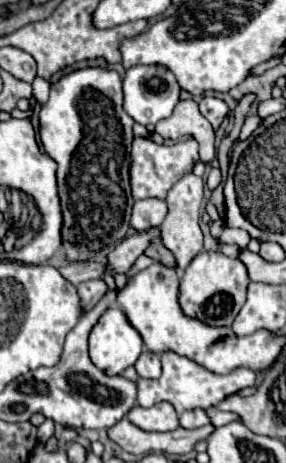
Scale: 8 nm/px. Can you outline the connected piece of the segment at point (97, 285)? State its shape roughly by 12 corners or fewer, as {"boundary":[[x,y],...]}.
{"boundary":[[102,279],[80,283],[82,313],[106,295]]}

